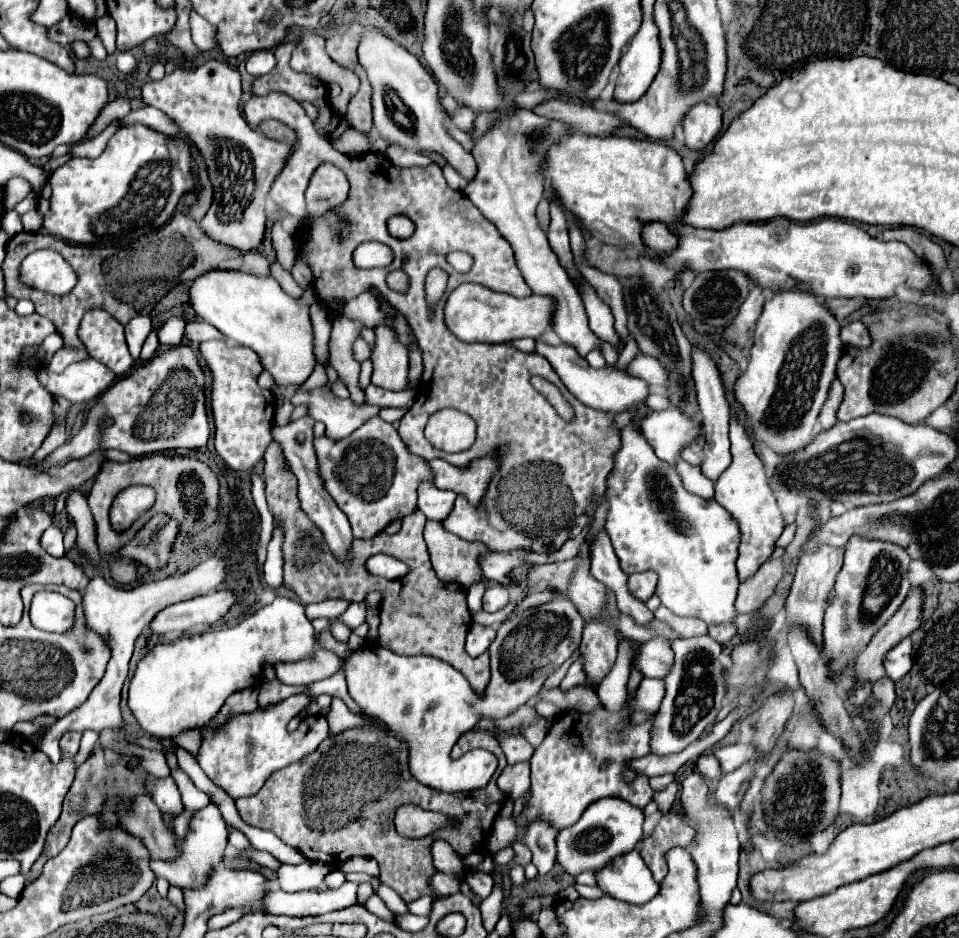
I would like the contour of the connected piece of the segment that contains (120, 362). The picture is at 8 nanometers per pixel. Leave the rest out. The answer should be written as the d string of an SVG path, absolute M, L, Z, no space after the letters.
M89 310L81 320L77 336L89 356L103 362L117 376L133 370L135 360L127 350L123 326L105 310Z

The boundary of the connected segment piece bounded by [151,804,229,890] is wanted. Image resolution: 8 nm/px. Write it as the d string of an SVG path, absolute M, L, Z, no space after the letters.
M209 804L201 810L197 810L191 818L189 818L189 830L183 838L179 838L175 834L175 844L179 848L179 854L175 860L151 860L151 870L157 872L159 878L165 878L171 886L177 886L177 888L203 888L213 872L213 868L217 864L221 864L223 860L223 852L225 852L225 846L227 846L227 836L229 836L229 830L227 830L227 824L219 812L219 808L215 804Z

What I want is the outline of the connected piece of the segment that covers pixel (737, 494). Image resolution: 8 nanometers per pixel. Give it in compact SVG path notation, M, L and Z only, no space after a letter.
M731 420L729 438L731 438L733 462L715 482L715 500L725 510L729 510L731 516L739 522L741 546L739 546L739 558L737 558L737 572L739 572L739 580L745 580L747 576L753 576L759 570L759 566L773 554L775 540L781 536L785 522L777 506L777 500L771 488L767 486L763 462L753 452L753 442L749 440L749 434L741 422Z

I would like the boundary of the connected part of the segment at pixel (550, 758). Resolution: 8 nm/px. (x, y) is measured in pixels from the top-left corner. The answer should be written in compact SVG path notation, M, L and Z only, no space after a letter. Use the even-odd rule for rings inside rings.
M603 704L595 708L591 714L585 716L587 720L587 732L579 732L579 724L583 716L577 710L565 710L561 714L541 746L535 750L531 758L531 802L529 808L523 810L523 814L515 820L517 826L523 826L525 822L533 822L535 818L543 818L551 822L557 828L567 828L575 824L585 808L593 804L599 798L615 796L629 800L633 806L645 808L653 796L653 788L649 786L649 776L637 772L631 782L625 782L623 772L631 770L631 760L649 756L649 740L651 740L651 726L655 720L655 714L649 716L643 724L635 724L631 720L629 708L623 708L619 712L605 710ZM609 760L609 768L601 768L601 764Z

